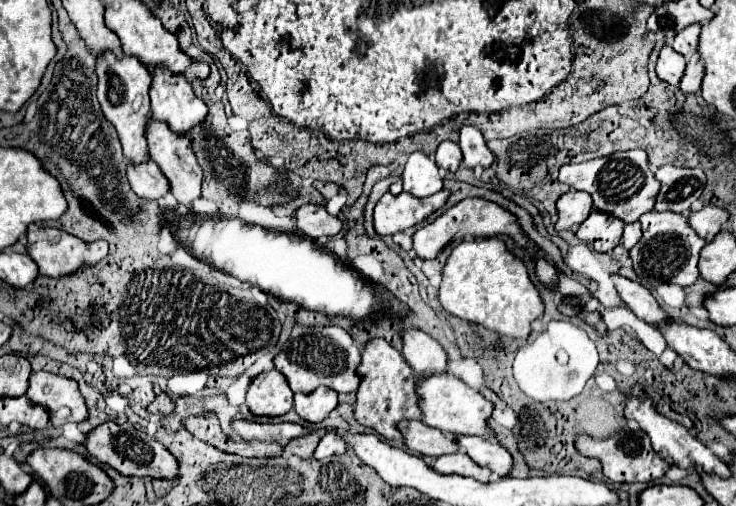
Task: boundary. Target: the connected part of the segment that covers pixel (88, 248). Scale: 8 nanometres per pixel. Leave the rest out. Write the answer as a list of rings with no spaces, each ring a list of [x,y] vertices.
[[[29,225],[27,229],[27,253],[29,257],[37,263],[39,273],[47,277],[65,277],[69,273],[75,273],[77,269],[83,267],[93,267],[97,265],[105,255],[107,255],[107,245],[105,241],[95,241],[95,243],[85,243],[65,231],[53,229],[53,227],[39,227],[39,225]]]

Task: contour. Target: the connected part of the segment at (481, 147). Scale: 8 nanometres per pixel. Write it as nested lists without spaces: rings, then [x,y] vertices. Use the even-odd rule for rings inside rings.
[[[461,127],[461,151],[463,151],[463,165],[469,169],[475,169],[477,165],[481,167],[491,167],[495,157],[493,153],[487,149],[485,139],[481,135],[479,129],[475,127]]]

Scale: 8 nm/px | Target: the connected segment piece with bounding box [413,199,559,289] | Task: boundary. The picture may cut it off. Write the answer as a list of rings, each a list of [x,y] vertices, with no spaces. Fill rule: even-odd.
[[[463,199],[461,203],[457,203],[455,207],[447,209],[441,217],[433,219],[431,223],[423,225],[415,235],[413,235],[413,249],[417,251],[417,257],[421,259],[435,259],[451,241],[455,239],[465,239],[465,237],[479,237],[479,239],[485,239],[485,237],[495,237],[495,235],[507,235],[515,247],[519,249],[525,249],[533,261],[535,261],[535,275],[537,279],[549,287],[549,289],[555,289],[557,287],[557,267],[553,263],[549,263],[545,257],[539,255],[539,251],[531,245],[531,241],[527,239],[527,235],[523,233],[521,225],[517,223],[517,217],[503,209],[501,205],[497,203],[491,203],[491,201],[485,201],[485,199]]]

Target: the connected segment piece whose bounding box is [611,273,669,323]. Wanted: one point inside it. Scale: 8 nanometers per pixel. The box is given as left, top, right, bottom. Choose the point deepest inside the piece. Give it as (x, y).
(639, 300)

